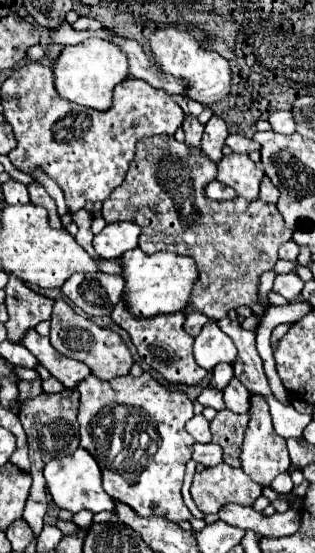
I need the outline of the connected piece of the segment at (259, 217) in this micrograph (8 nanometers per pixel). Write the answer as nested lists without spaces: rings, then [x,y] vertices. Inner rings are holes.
[[[152,136],[152,138],[144,138],[138,142],[136,146],[136,156],[134,160],[130,162],[130,170],[124,178],[124,182],[104,200],[104,206],[102,206],[102,218],[106,222],[116,222],[116,220],[130,220],[130,222],[136,222],[140,228],[142,228],[142,234],[140,234],[140,250],[146,252],[146,254],[154,254],[154,252],[176,252],[176,254],[184,254],[184,256],[190,256],[198,268],[198,278],[194,282],[194,288],[192,288],[192,294],[190,294],[190,304],[182,310],[184,314],[190,314],[190,312],[202,312],[206,314],[208,318],[213,320],[221,320],[227,317],[229,310],[235,309],[241,305],[247,305],[260,314],[260,318],[264,316],[264,308],[262,304],[258,302],[258,296],[256,296],[256,286],[258,286],[258,276],[266,270],[272,270],[276,260],[278,260],[278,248],[288,242],[292,238],[290,230],[284,228],[284,220],[280,216],[280,212],[276,210],[274,204],[266,204],[262,200],[250,200],[246,202],[244,198],[236,198],[236,200],[228,200],[228,202],[218,202],[218,200],[210,200],[204,192],[206,184],[208,184],[208,176],[214,176],[214,162],[210,162],[210,158],[206,158],[206,154],[202,154],[202,150],[190,150],[186,144],[182,142],[176,142],[174,136]]]

